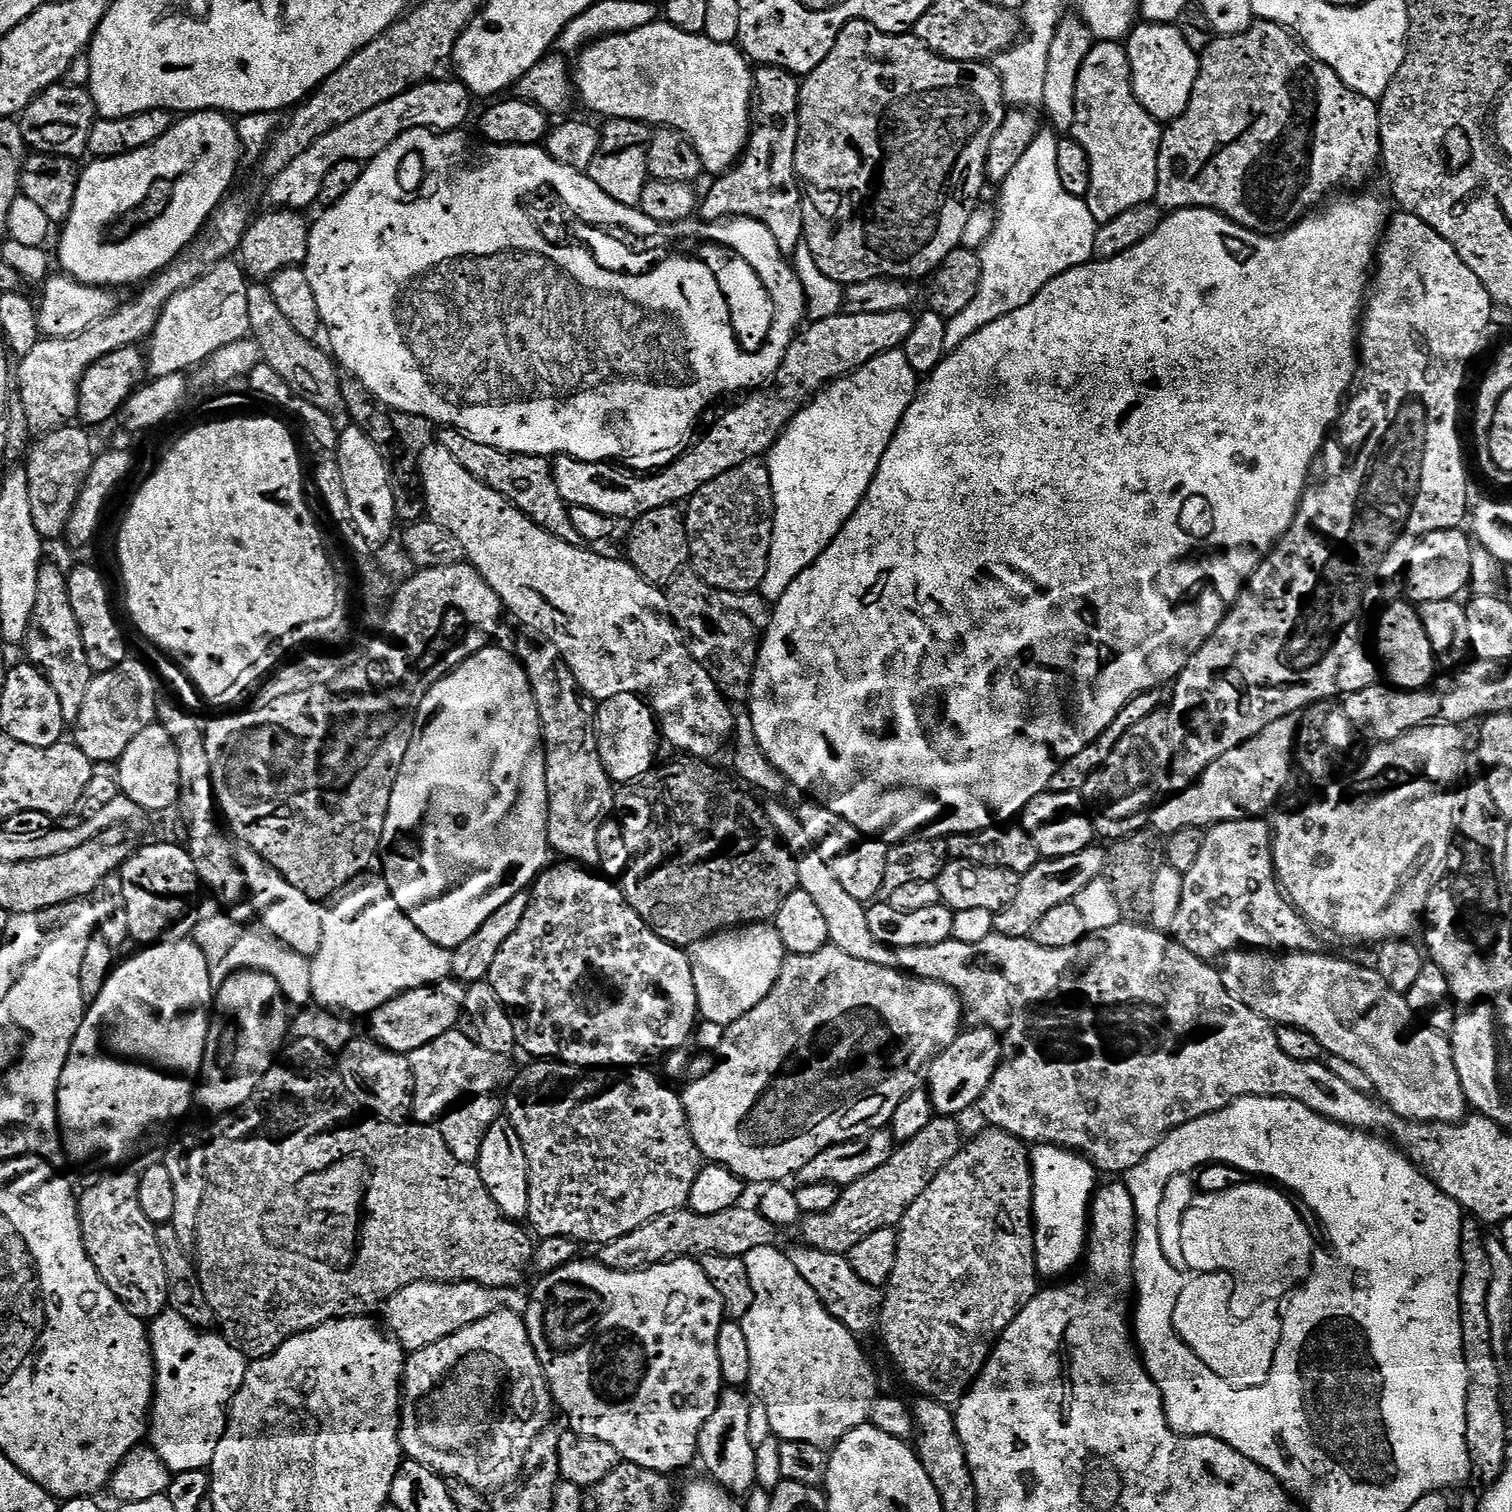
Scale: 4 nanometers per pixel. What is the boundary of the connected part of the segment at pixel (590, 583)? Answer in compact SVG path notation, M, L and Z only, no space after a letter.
M442 442L426 446L418 465L419 476L424 483L422 499L427 519L438 522L438 526L446 526L446 530L462 542L467 563L480 571L482 578L498 594L501 605L507 611L509 608L524 628L546 634L546 638L558 646L562 658L566 658L566 666L570 666L585 694L597 702L618 694L643 694L656 713L663 739L665 736L689 757L711 761L716 758L712 756L729 747L736 726L733 705L725 700L714 678L710 678L710 674L706 674L703 666L688 652L666 611L668 597L657 585L646 582L646 578L642 578L642 574L638 574L627 559L599 556L596 550L559 540L553 532L539 528L501 492L496 492L467 472Z

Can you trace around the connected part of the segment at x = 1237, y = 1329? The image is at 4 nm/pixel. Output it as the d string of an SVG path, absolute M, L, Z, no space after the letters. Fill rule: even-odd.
M1203 1272L1189 1277L1184 1283L1182 1294L1179 1295L1178 1304L1174 1310L1175 1330L1182 1338L1184 1344L1190 1346L1195 1356L1199 1358L1200 1361L1204 1362L1206 1366L1210 1367L1210 1370L1214 1371L1214 1374L1218 1374L1223 1381L1228 1382L1232 1388L1253 1388L1254 1386L1262 1386L1262 1382L1266 1382L1270 1378L1270 1370L1274 1366L1274 1354L1278 1350L1278 1342L1280 1341L1282 1326L1284 1325L1282 1308L1279 1303L1264 1305L1261 1309L1257 1310L1257 1313L1254 1314L1253 1317L1246 1318L1245 1321L1237 1321L1234 1316L1232 1316L1230 1310L1230 1300L1233 1291L1234 1281L1232 1277L1225 1272Z

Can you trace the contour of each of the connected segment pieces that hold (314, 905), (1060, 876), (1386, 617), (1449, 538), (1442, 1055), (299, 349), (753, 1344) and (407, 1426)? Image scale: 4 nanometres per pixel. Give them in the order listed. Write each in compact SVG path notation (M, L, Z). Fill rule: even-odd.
M244 846L241 847L239 850L241 852L237 851L235 853L236 864L240 868L240 873L242 873L242 875L244 875L244 877L246 878L246 892L247 895L250 897L250 900L252 896L253 905L251 904L251 907L254 909L254 912L254 907L256 907L256 912L258 915L260 915L261 922L264 923L261 924L263 931L267 932L268 935L273 936L275 940L280 940L286 946L290 946L290 948L298 954L302 954L303 956L307 956L309 958L316 956L318 954L318 946L322 946L322 918L324 917L324 908L321 907L321 905L317 903L317 901L312 900L306 894L302 894L302 890L298 890L298 886L290 886L290 882L286 882L286 878L282 878L282 874L278 874L278 870L274 870L274 866L270 866L270 862L266 862L263 858L261 858L259 854L253 850L253 848Z
M1089 846L1078 854L1066 854L1055 858L1042 858L1026 875L1020 877L1018 894L1001 912L994 915L995 935L1006 938L1031 937L1034 926L1048 913L1053 906L1062 906L1062 902L1073 902L1090 882L1104 876L1104 868L1108 865L1107 851L1102 847Z
M1392 602L1379 613L1374 624L1374 652L1389 685L1397 688L1426 688L1438 672L1436 655L1430 650L1430 638L1422 630L1419 611L1411 603Z
M1460 528L1428 532L1418 542L1418 546L1414 546L1414 554L1410 554L1406 569L1407 599L1416 606L1457 599L1461 595L1459 592L1463 588L1467 589L1472 582L1473 547L1469 533Z
M1237 950L1229 952L1227 956L1223 957L1218 971L1226 990L1230 990L1230 994L1234 994L1234 998L1238 998L1238 1002L1242 1002L1242 1006L1250 1006L1250 1010L1254 1010L1254 1014L1271 1020L1273 1025L1294 1026L1306 1030L1306 1034L1314 1034L1314 1038L1318 1038L1318 1042L1324 1047L1328 1056L1346 1058L1346 1062L1354 1062L1354 1066L1359 1066L1370 1078L1375 1095L1403 1120L1418 1124L1458 1124L1465 1119L1469 1115L1470 1109L1466 1094L1462 1090L1462 1082L1458 1078L1458 1066L1454 1066L1451 1039L1445 1033L1435 1032L1434 1029L1427 1026L1416 1028L1418 1017L1416 1013L1410 1010L1407 999L1401 993L1388 987L1387 982L1382 978L1382 974L1377 972L1375 967L1363 968L1362 965L1355 964L1352 960L1339 960L1336 956L1320 955L1319 951L1277 954L1272 950Z
M254 282L247 288L247 318L250 320L251 337L258 343L263 363L273 367L282 380L300 398L305 398L326 413L341 407L341 377L333 357L318 347L313 340L303 338L294 326L290 325L282 310L274 303L274 296L265 283ZM338 373L338 375L336 374Z
M773 1246L767 1250L755 1248L747 1254L748 1273L750 1274L750 1286L754 1290L754 1302L750 1306L750 1310L743 1318L744 1333L746 1334L746 1342L750 1346L750 1378L747 1387L752 1388L751 1395L756 1395L755 1403L764 1407L764 1412L768 1415L768 1424L772 1427L772 1432L776 1436L780 1436L781 1441L789 1440L790 1442L806 1442L810 1446L818 1446L825 1450L831 1449L846 1434L850 1434L850 1430L860 1428L864 1424L869 1423L869 1416L872 1410L872 1404L878 1397L876 1391L876 1372L872 1369L870 1361L864 1357L864 1352L860 1349L861 1341L852 1335L852 1331L844 1324L838 1322L838 1318L834 1318L826 1310L826 1306L822 1306L822 1302L818 1298L818 1294L814 1294L814 1290L810 1286L806 1286L806 1281L802 1279L802 1274L792 1271L792 1263L789 1262L787 1255L783 1251L779 1252L779 1247Z
M497 1310L491 1312L486 1318L442 1338L442 1342L434 1342L426 1346L421 1352L411 1353L404 1365L404 1379L402 1381L402 1403L400 1405L400 1447L403 1455L410 1460L417 1460L422 1466L439 1472L448 1480L461 1480L478 1491L485 1494L495 1493L497 1490L504 1490L508 1483L524 1471L524 1459L530 1450L530 1446L538 1438L538 1434L544 1428L549 1427L548 1420L554 1413L554 1401L548 1390L548 1382L544 1379L544 1371L538 1362L538 1354L530 1342L528 1327L524 1325L524 1317L519 1311L503 1312Z

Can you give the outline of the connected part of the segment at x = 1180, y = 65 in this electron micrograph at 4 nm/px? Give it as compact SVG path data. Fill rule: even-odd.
M1137 23L1126 37L1126 47L1132 71L1132 89L1138 102L1155 120L1177 120L1186 110L1192 97L1194 82L1198 78L1198 53L1186 46L1186 38L1182 38L1175 23Z

